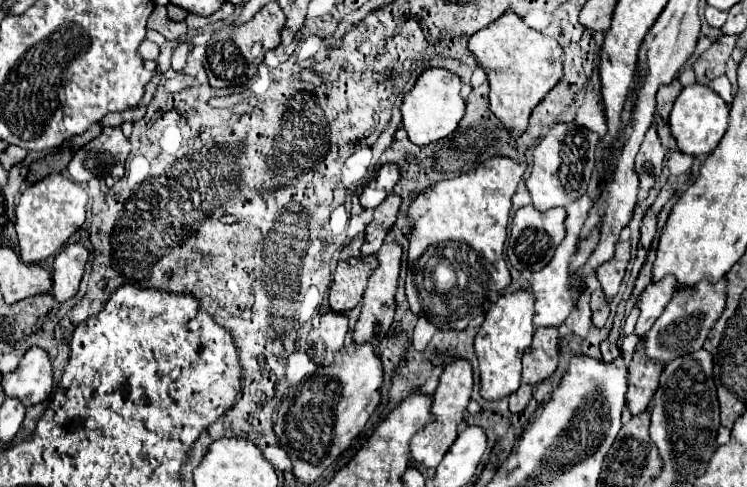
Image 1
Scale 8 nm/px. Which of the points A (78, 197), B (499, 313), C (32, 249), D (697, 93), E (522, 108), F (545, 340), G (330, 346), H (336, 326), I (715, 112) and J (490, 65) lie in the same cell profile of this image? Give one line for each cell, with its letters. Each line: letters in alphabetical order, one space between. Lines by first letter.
A C
B
D I
E J
F
G H

